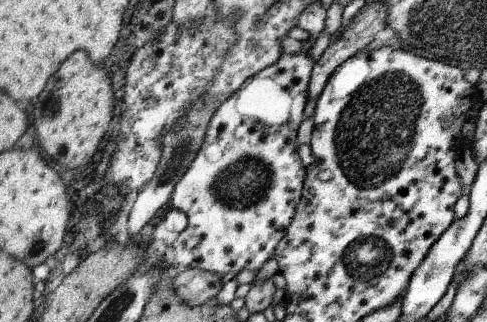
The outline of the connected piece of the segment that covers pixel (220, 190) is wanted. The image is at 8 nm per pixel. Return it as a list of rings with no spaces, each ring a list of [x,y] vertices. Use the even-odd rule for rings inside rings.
[[[308,52],[295,55],[285,54],[284,57],[279,58],[275,62],[275,65],[270,65],[265,70],[261,70],[261,73],[255,74],[248,81],[245,81],[240,90],[237,90],[237,93],[227,99],[227,102],[223,106],[219,106],[219,110],[215,112],[215,116],[209,122],[209,128],[207,128],[207,134],[205,134],[205,142],[201,144],[201,148],[199,148],[193,164],[189,166],[189,170],[185,172],[180,182],[177,182],[175,192],[170,199],[169,205],[184,213],[188,221],[185,230],[169,245],[170,255],[168,262],[173,268],[190,266],[190,269],[213,272],[213,274],[219,274],[220,276],[224,276],[228,272],[233,272],[237,275],[243,270],[259,271],[269,259],[274,257],[275,248],[281,241],[281,238],[285,237],[285,230],[291,225],[294,212],[297,206],[300,205],[301,198],[303,197],[305,170],[301,166],[302,160],[299,160],[299,154],[297,154],[295,146],[299,146],[297,128],[299,128],[301,122],[304,122],[303,108],[307,104],[307,84],[309,84],[309,78],[311,78],[311,70],[314,70],[315,67],[316,62],[309,56]]]

